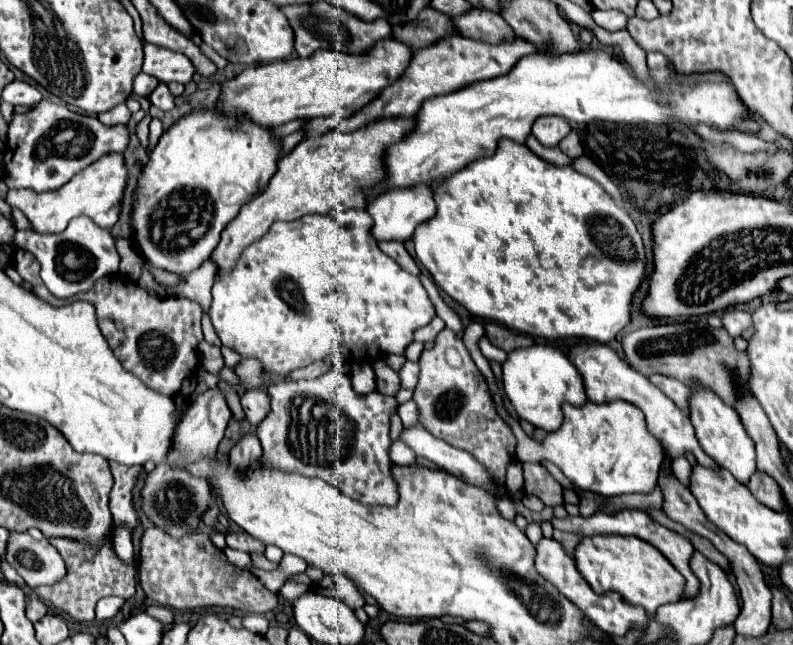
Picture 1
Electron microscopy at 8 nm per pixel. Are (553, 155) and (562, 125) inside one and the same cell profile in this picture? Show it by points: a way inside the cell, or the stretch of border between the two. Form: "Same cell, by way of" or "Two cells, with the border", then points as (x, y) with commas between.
Two cells, with the border (531, 137), (534, 137), (536, 140), (538, 140), (538, 142), (540, 142), (541, 145), (544, 145), (545, 147), (558, 146)

